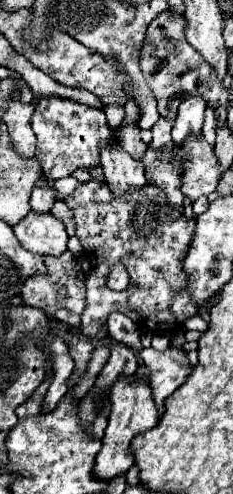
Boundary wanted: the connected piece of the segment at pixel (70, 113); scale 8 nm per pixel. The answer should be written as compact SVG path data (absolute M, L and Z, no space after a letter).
M61 97L37 99L35 113L31 117L31 129L37 137L35 159L41 163L43 175L51 181L69 177L77 169L97 167L101 141L109 141L109 137L113 137L113 131L103 111Z

